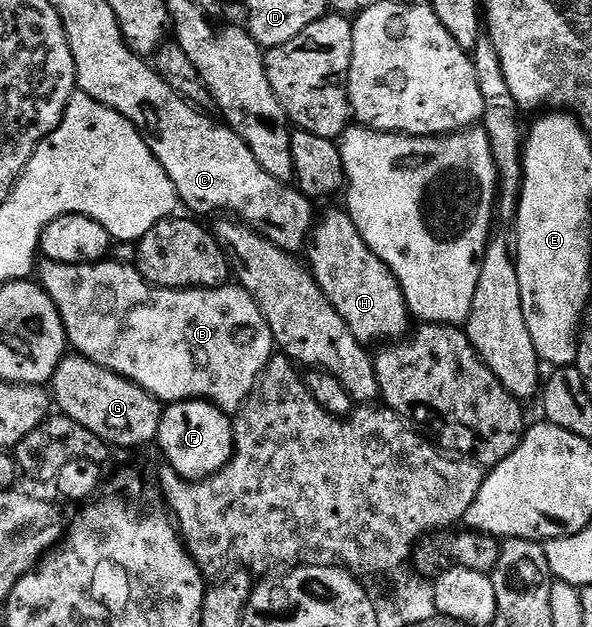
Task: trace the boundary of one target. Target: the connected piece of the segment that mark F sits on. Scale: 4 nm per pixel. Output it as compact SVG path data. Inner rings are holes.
M178 401L169 404L160 414L160 430L156 436L160 449L164 452L167 468L173 469L185 481L202 481L213 477L232 458L232 417L213 405L211 401Z

